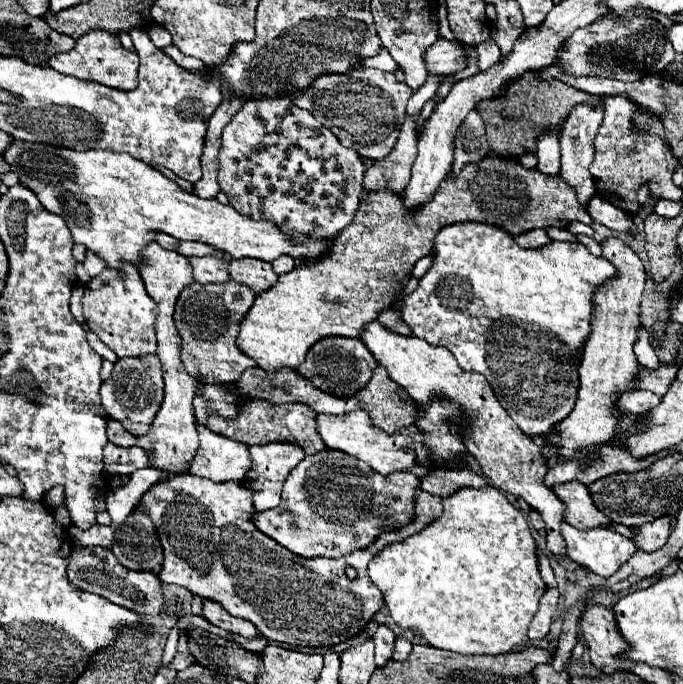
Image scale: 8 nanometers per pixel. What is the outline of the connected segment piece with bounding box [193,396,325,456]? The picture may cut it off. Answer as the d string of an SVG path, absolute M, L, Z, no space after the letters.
M201 396L193 398L193 408L195 408L195 418L199 424L205 424L211 428L215 434L227 436L231 440L237 440L241 444L253 446L253 444L271 444L271 442L291 442L303 448L307 456L317 454L325 450L323 440L317 434L315 428L315 412L307 404L269 404L265 400L249 400L239 406L239 416L235 420L223 420L221 416L211 416L207 414L207 408L203 404Z

